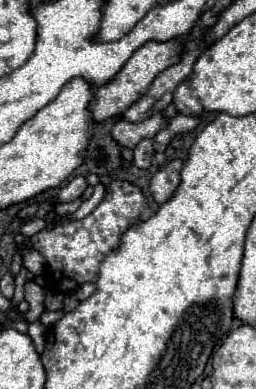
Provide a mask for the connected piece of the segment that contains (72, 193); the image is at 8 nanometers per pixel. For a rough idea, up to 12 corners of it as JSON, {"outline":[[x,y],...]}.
{"outline":[[84,176],[72,178],[60,192],[58,202],[70,202],[86,190]]}

